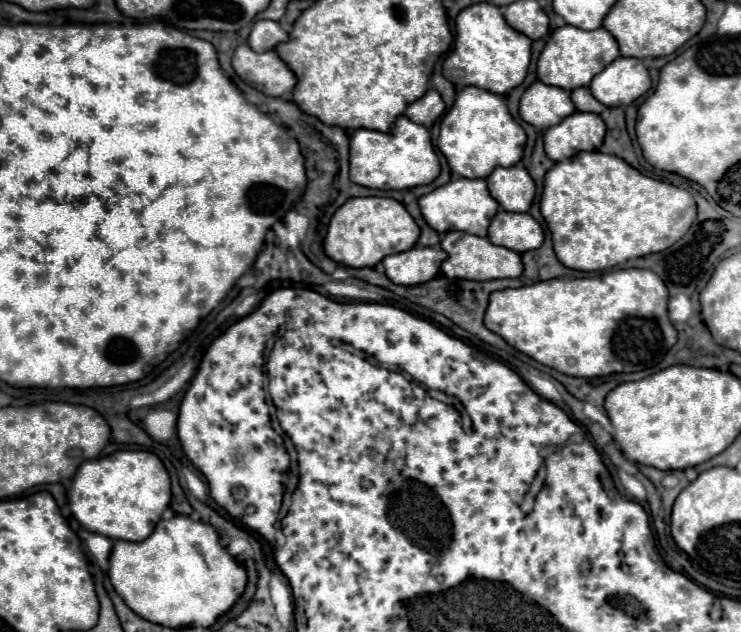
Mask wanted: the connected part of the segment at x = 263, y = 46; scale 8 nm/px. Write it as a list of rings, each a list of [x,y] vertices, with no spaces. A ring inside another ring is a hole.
[[[258,20],[252,26],[248,46],[256,52],[268,52],[274,50],[276,44],[288,42],[289,36],[282,30],[281,25],[274,20]]]

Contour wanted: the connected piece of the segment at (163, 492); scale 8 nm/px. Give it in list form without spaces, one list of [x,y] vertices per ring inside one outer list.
[[[118,450],[106,458],[82,462],[68,494],[72,514],[86,530],[130,542],[150,536],[170,498],[170,476],[160,458],[146,450]]]

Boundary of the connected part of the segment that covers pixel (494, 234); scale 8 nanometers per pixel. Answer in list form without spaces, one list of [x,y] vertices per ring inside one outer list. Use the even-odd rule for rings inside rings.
[[[500,210],[492,218],[492,224],[488,228],[488,240],[492,244],[522,254],[542,246],[544,230],[530,214],[512,214]]]

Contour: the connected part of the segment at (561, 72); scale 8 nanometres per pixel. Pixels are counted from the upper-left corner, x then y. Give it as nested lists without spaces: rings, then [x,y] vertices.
[[[562,26],[550,34],[538,58],[538,80],[548,86],[558,86],[564,90],[582,88],[588,86],[592,78],[598,72],[602,72],[608,64],[612,64],[618,56],[620,56],[618,44],[610,32],[604,32],[604,28],[586,32],[576,26]]]

